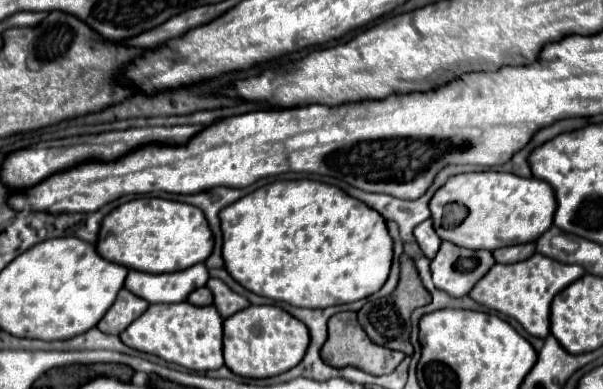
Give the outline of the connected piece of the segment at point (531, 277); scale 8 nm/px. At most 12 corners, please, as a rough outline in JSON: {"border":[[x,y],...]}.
{"border":[[535,253],[497,263],[469,297],[549,335],[553,297],[583,275]]}

